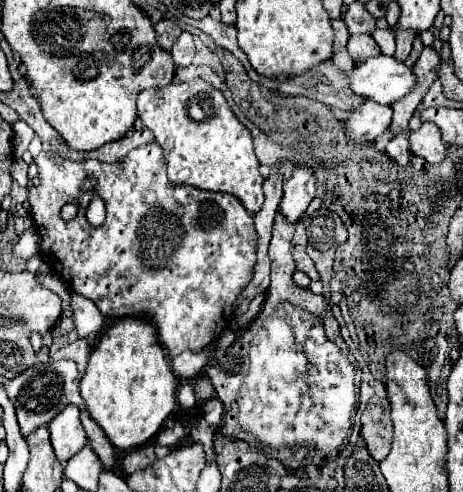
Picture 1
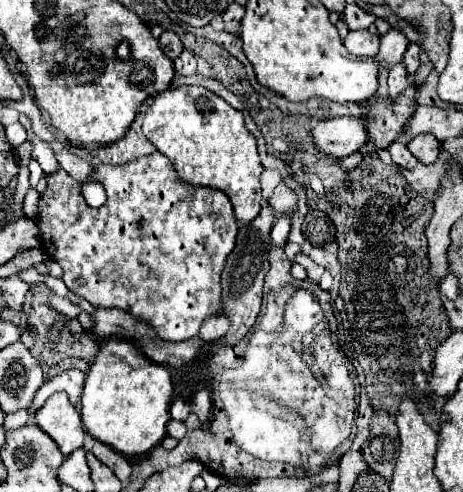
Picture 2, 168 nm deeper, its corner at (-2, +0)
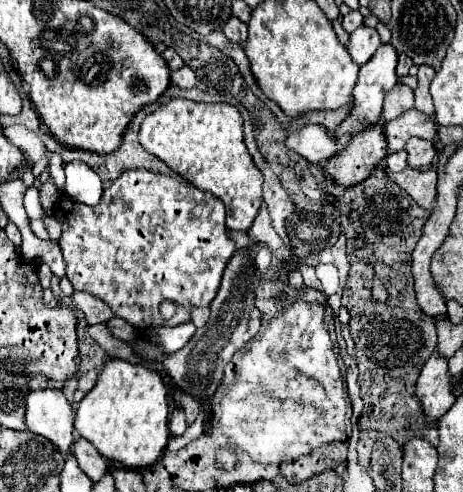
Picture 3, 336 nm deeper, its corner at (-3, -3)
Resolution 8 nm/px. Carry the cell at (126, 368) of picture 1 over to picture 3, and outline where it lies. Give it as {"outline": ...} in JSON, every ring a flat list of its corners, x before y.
{"outline":[[109,359,95,383,95,387,85,395,85,399,79,403,79,409,75,413,75,429,81,437,93,443,93,447,107,459,121,463,125,467,149,467,153,465,159,455,165,451,169,441,169,399,167,399,167,387,163,377,147,369,145,365,135,365,125,359]]}

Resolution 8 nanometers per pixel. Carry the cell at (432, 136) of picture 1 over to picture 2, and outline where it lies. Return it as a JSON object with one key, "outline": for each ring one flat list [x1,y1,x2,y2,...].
{"outline":[[418,134,408,142,408,150,422,164,432,164,440,154,440,142,432,134]]}

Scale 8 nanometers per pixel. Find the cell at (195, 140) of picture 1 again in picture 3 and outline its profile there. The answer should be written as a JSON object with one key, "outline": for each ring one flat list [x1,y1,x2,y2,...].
{"outline":[[175,97,149,113,139,131,141,145,163,159,171,171,193,187,211,191,227,209,227,227,247,231,263,203,263,175,253,163,243,141,243,117,227,103,201,103]]}

